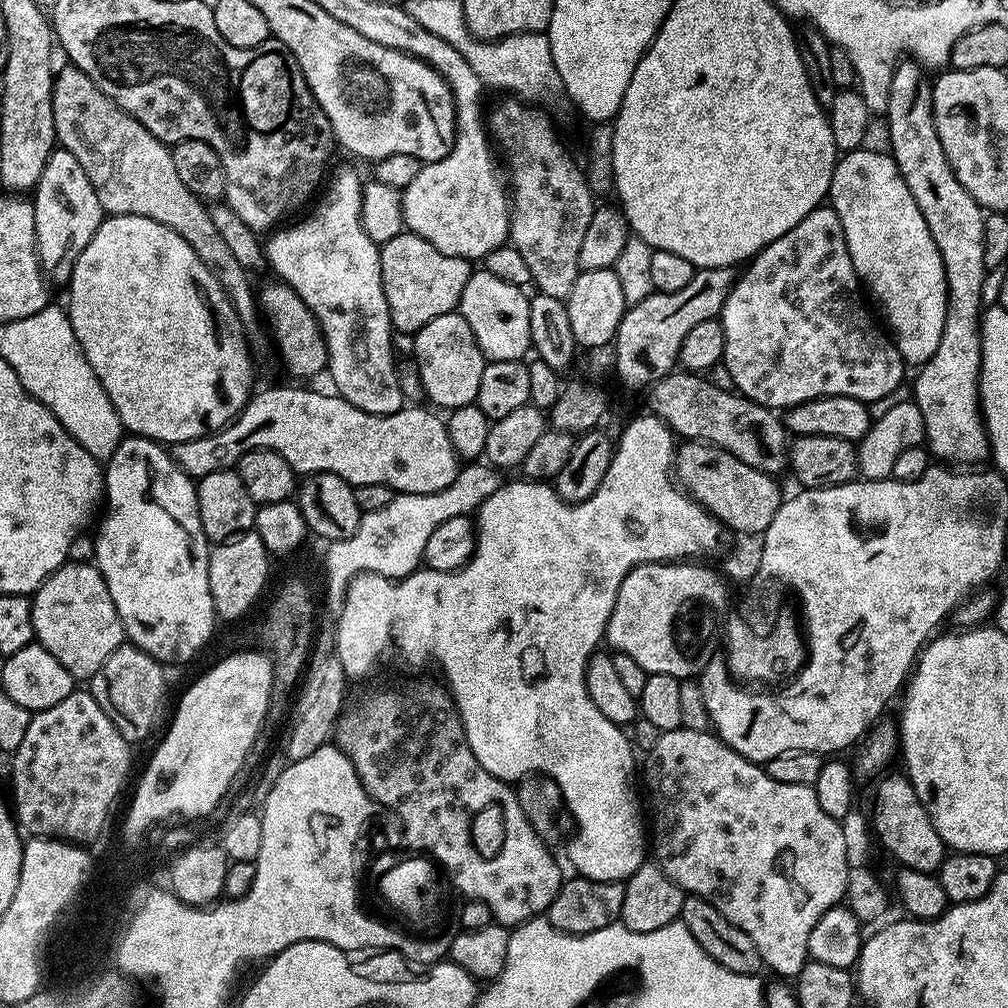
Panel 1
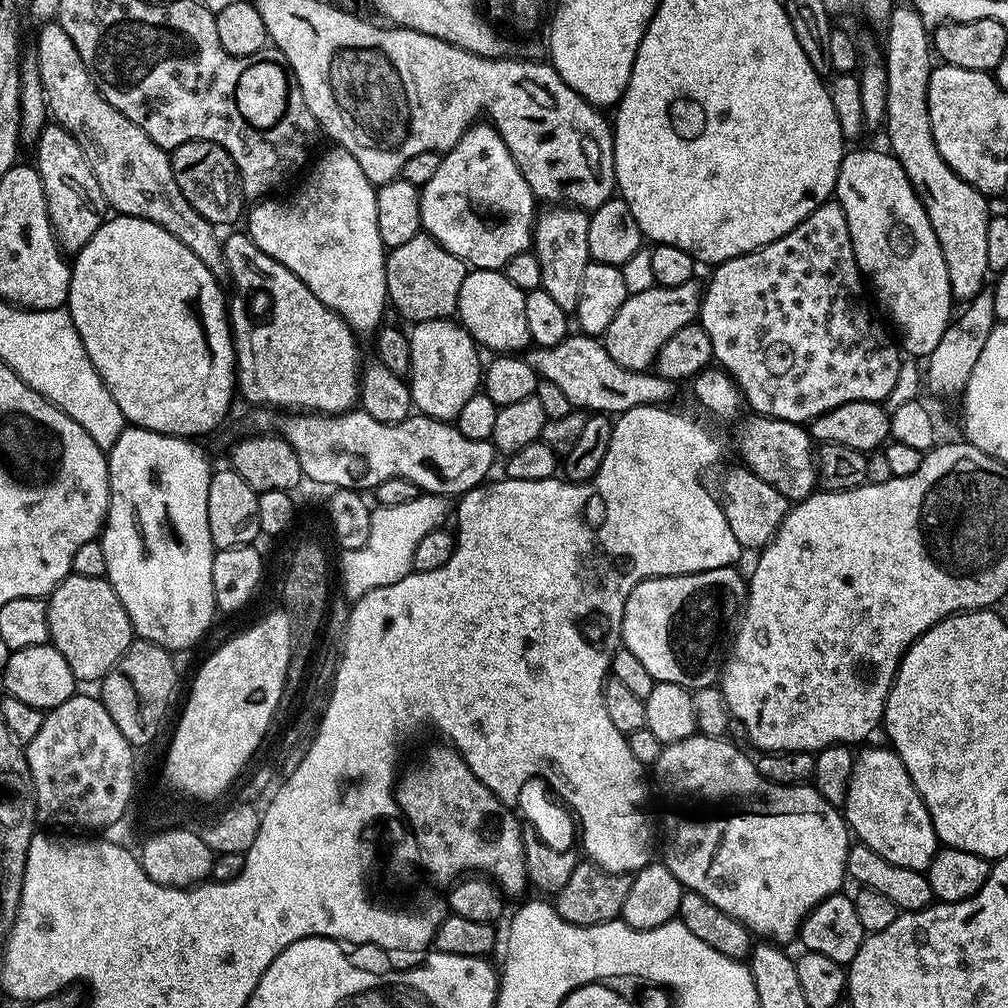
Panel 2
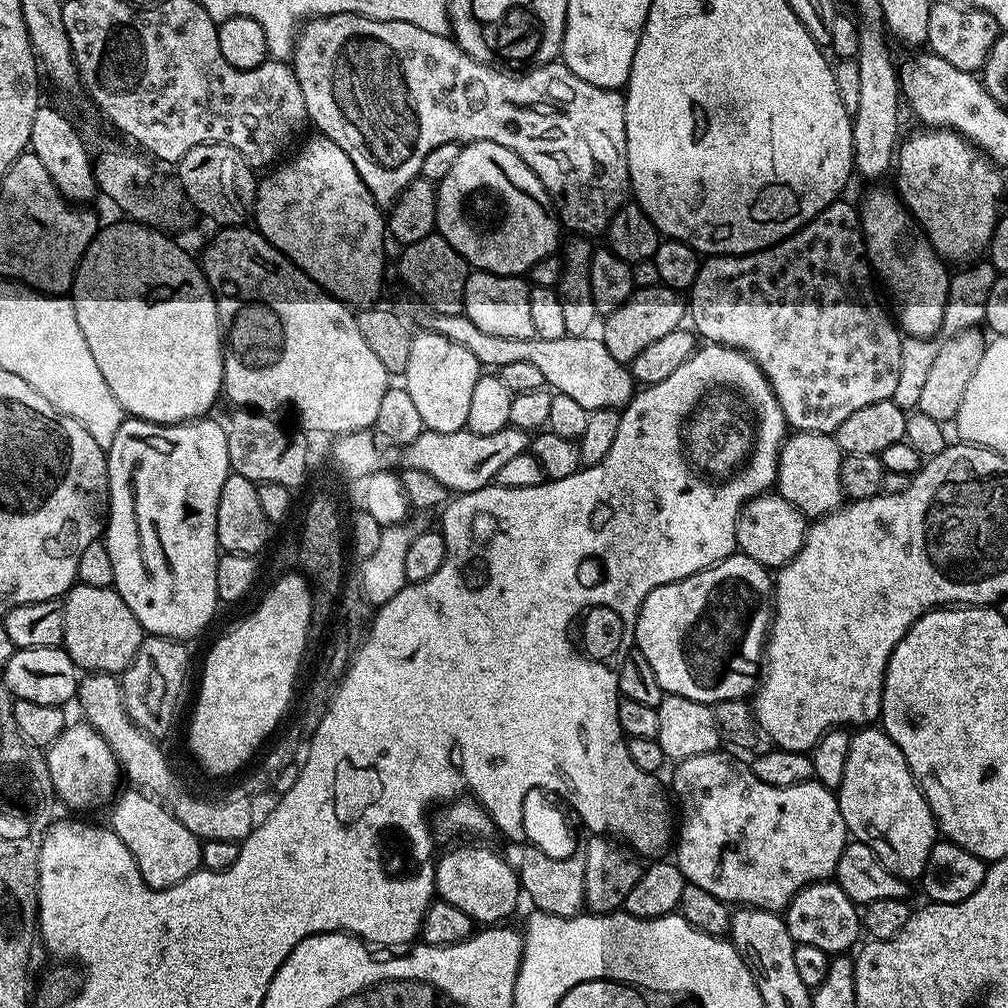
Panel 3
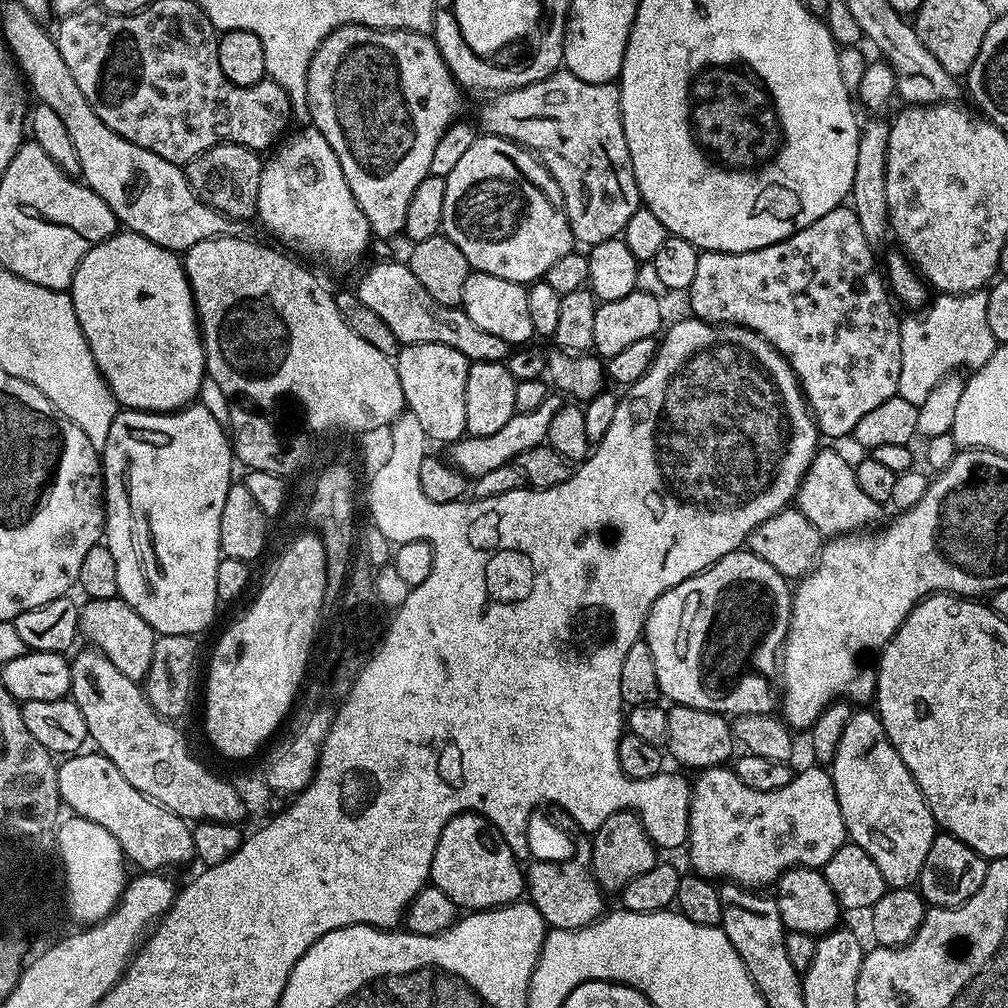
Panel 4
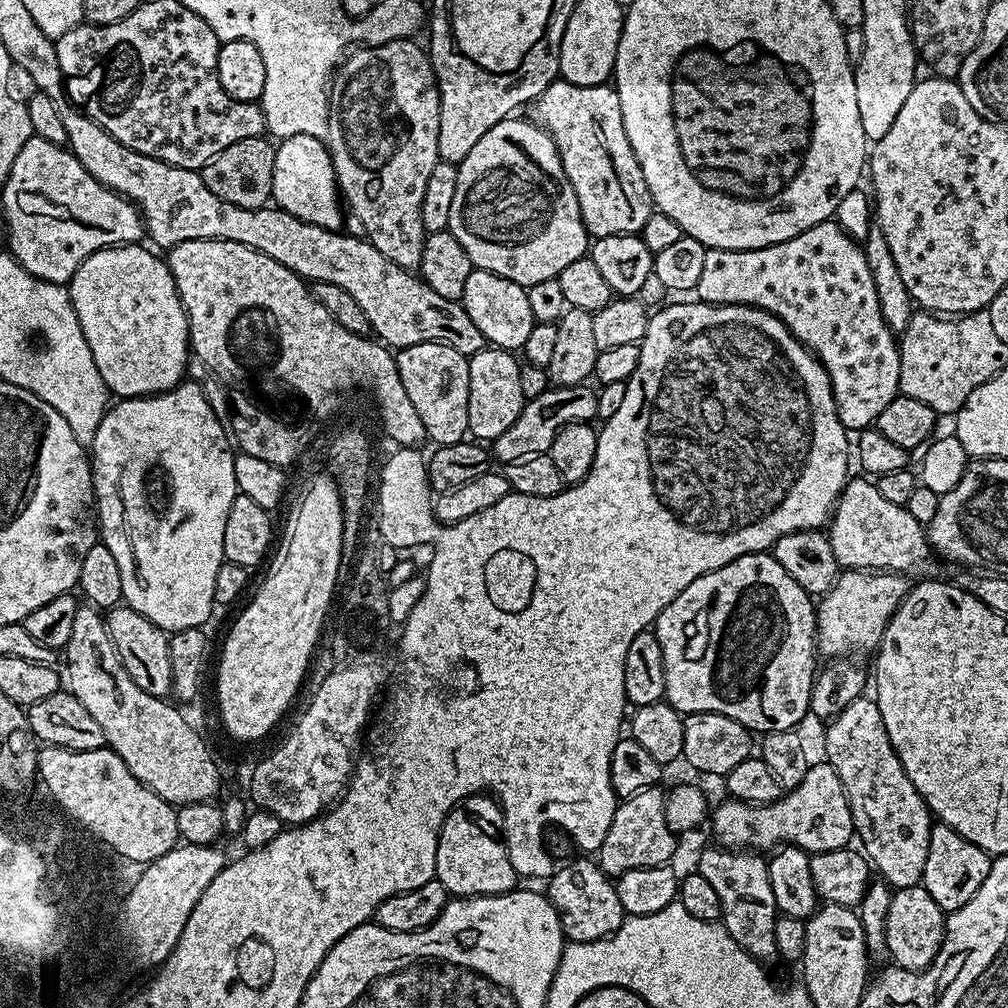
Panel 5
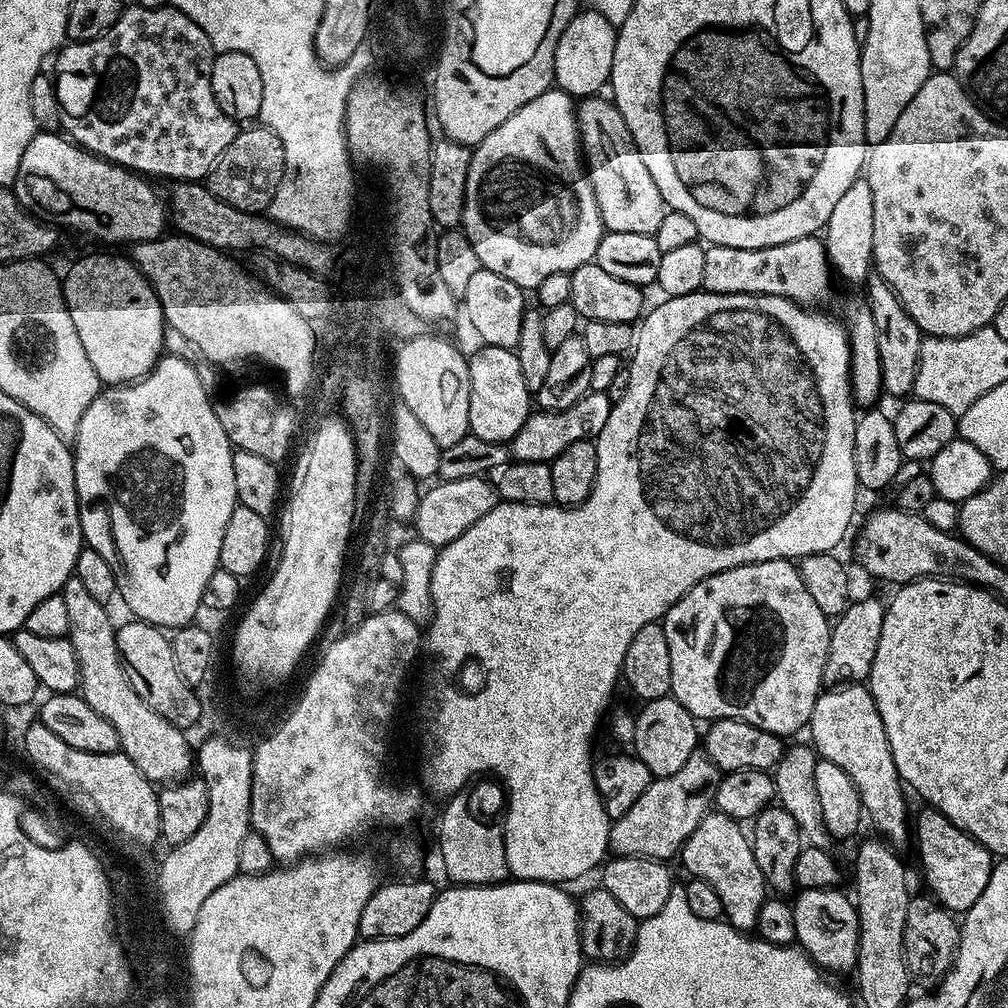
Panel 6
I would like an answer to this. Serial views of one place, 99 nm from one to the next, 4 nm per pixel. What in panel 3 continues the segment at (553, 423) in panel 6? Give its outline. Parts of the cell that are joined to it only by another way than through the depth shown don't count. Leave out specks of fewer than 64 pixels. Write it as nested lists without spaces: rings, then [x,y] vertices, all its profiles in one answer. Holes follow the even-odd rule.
[[[511,426],[498,430],[495,434],[474,434],[467,430],[454,434],[438,434],[426,430],[403,449],[403,463],[414,470],[427,472],[447,488],[449,493],[477,492],[478,489],[487,488],[493,483],[498,470],[501,470],[510,458],[525,453],[530,443],[529,433]]]

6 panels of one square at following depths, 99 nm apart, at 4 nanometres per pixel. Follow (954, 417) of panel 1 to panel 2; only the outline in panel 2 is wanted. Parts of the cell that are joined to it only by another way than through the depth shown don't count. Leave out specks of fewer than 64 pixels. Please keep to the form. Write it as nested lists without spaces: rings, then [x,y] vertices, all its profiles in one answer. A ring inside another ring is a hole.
[[[904,2],[897,3],[888,13],[886,27],[888,37],[882,43],[882,53],[886,70],[887,147],[906,170],[913,190],[924,203],[930,226],[934,226],[938,246],[942,246],[942,258],[946,258],[946,274],[950,278],[953,301],[969,302],[983,290],[990,276],[986,262],[990,200],[958,174],[954,174],[942,154],[938,154],[928,109],[928,87],[934,67],[929,25],[925,24],[911,3]]]

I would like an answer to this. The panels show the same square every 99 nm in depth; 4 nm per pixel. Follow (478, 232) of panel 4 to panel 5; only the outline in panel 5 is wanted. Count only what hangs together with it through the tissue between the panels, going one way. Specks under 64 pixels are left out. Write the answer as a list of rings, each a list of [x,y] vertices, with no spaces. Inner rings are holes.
[[[516,119],[503,120],[498,122],[498,126],[486,130],[486,134],[482,134],[482,138],[478,138],[474,150],[470,150],[470,154],[466,154],[466,158],[460,161],[458,165],[458,186],[454,193],[454,202],[450,205],[450,222],[447,231],[452,232],[454,238],[458,238],[458,242],[462,242],[462,250],[466,250],[473,269],[481,268],[490,274],[510,278],[510,282],[521,284],[522,287],[528,289],[538,282],[557,279],[557,276],[562,274],[562,270],[566,269],[570,262],[584,258],[590,248],[590,237],[582,222],[582,214],[578,206],[578,194],[574,194],[574,186],[570,186],[570,178],[566,178],[566,170],[562,166],[560,151],[557,150],[550,134],[538,127],[537,124],[532,123],[531,119]]]

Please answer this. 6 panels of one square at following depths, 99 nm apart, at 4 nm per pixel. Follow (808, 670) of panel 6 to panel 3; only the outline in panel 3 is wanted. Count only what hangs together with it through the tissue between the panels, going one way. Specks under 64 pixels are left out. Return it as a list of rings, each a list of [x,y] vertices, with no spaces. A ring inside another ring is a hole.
[[[733,554],[727,556],[726,559],[718,562],[712,568],[695,572],[693,576],[687,576],[681,580],[675,580],[650,590],[650,594],[646,594],[646,598],[640,607],[640,612],[636,616],[634,644],[638,651],[646,654],[646,662],[650,662],[650,666],[654,670],[654,678],[658,678],[660,687],[664,689],[667,695],[680,695],[682,698],[693,699],[694,702],[717,706],[724,700],[744,700],[747,697],[747,692],[749,691],[749,695],[757,687],[758,673],[761,671],[762,661],[766,656],[766,639],[772,625],[773,615],[774,580],[770,575],[769,569],[745,554]]]

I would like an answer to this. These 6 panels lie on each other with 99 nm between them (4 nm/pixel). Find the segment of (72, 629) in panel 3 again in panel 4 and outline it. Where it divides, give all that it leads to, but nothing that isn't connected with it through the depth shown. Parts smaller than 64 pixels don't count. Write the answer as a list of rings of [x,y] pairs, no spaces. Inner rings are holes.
[[[88,600],[80,610],[79,635],[83,639],[85,636],[87,643],[97,652],[106,654],[106,658],[110,658],[110,662],[114,662],[114,666],[126,674],[126,678],[140,682],[147,676],[154,658],[154,642],[158,633],[125,600]]]

